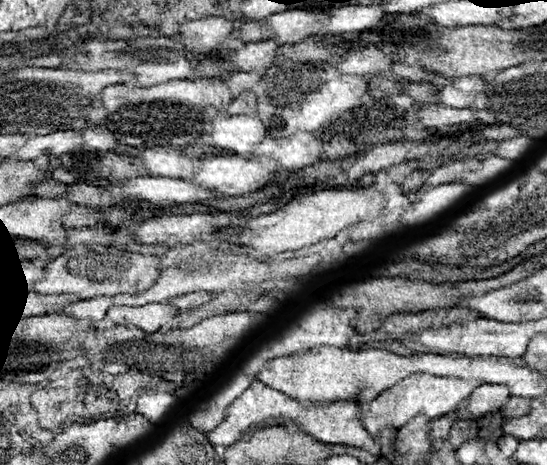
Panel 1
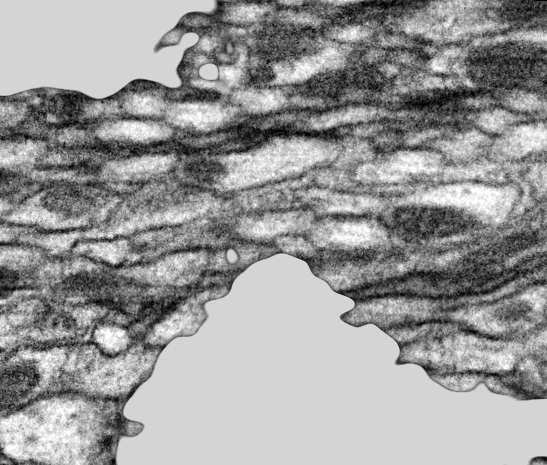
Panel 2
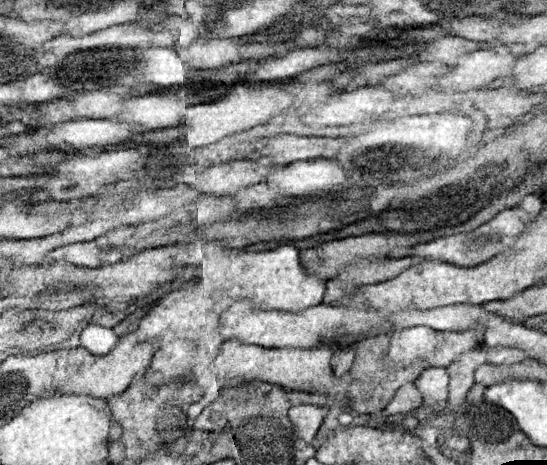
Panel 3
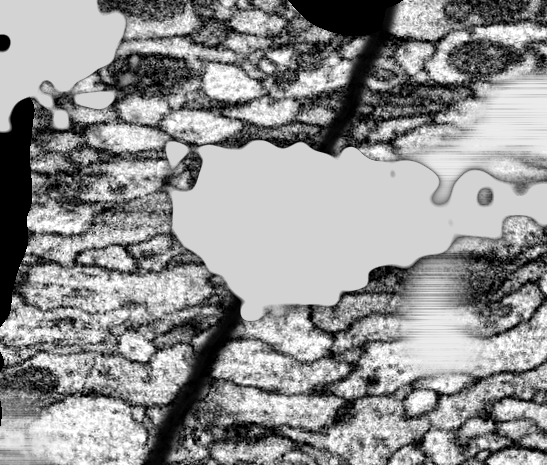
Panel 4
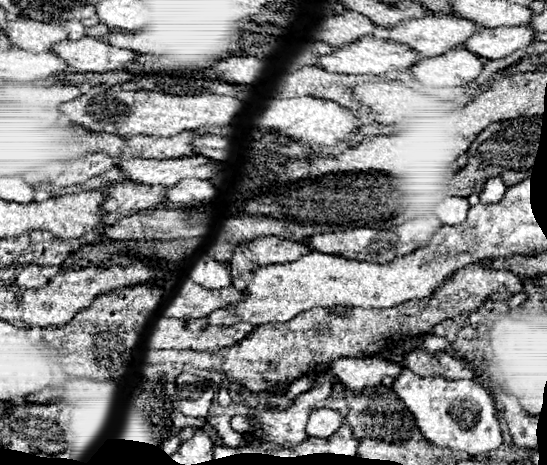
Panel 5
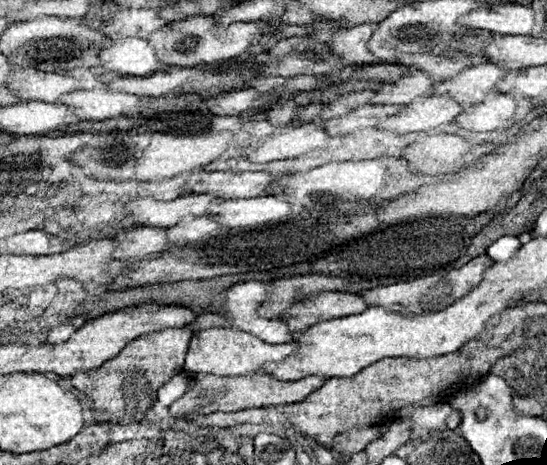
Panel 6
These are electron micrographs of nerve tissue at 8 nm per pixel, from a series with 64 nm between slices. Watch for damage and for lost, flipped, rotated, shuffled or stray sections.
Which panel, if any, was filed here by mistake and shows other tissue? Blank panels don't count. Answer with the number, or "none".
none

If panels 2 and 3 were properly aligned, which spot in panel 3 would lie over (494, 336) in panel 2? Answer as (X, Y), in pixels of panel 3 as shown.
(474, 265)

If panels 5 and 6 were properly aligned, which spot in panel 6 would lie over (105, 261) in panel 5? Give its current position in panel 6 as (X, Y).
(133, 307)

